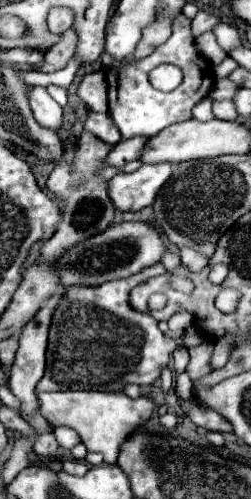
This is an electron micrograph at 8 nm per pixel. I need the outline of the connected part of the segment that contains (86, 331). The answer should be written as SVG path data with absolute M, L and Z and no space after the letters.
M162 263L144 269L136 277L110 281L100 287L70 287L62 295L48 333L46 375L36 391L122 391L124 385L154 385L164 367L168 367L172 351L179 345L191 348L204 341L195 326L177 339L158 329L158 321L146 313L138 313L128 303L128 293L158 275L164 275Z

